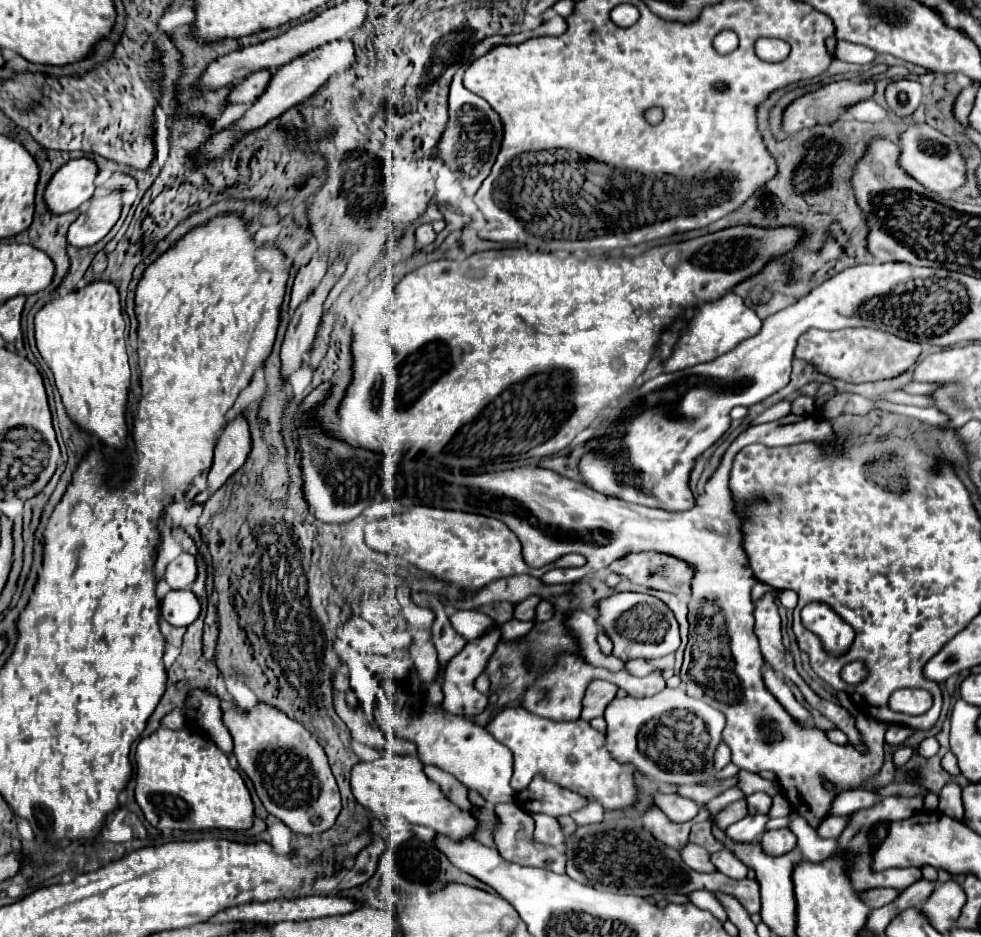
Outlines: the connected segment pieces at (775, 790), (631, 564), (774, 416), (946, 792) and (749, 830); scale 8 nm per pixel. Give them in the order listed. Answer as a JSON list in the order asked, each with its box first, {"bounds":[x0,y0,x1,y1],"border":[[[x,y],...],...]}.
[{"bounds":[739,770,781,796],"border":[[[741,770],[739,772],[739,788],[751,796],[753,792],[765,792],[769,796],[777,796],[781,790],[779,790],[779,784],[777,782],[771,782],[771,780],[763,780],[759,774],[751,774],[747,770]]]},{"bounds":[607,552,695,594],"border":[[[637,552],[615,560],[607,572],[629,578],[633,584],[669,594],[691,594],[695,568],[675,556],[659,552]]]},{"bounds":[751,400,791,426],"border":[[[782,400],[774,406],[768,408],[762,414],[760,414],[756,419],[751,422],[751,426],[762,424],[765,422],[771,422],[782,418],[790,413],[791,402]]]},{"bounds":[939,780,964,821],"border":[[[950,780],[939,794],[939,812],[961,821],[964,816],[964,807],[961,798],[962,789],[955,780]]]},{"bounds":[725,814,769,842],"border":[[[755,814],[755,816],[745,816],[743,820],[735,822],[725,830],[727,838],[733,838],[733,842],[753,842],[759,834],[765,830],[765,822],[769,818],[765,814]]]}]

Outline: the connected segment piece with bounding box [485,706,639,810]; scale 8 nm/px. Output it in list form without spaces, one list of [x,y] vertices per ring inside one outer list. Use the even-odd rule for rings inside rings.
[[[521,706],[499,710],[485,726],[491,736],[513,752],[513,790],[525,790],[531,780],[541,774],[557,786],[565,786],[585,798],[599,800],[605,810],[623,810],[637,804],[639,786],[635,784],[635,768],[627,762],[615,762],[603,746],[605,734],[597,732],[585,720],[555,722],[539,718]]]

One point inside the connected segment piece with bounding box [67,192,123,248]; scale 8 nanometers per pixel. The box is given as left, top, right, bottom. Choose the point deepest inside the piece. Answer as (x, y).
(91, 226)

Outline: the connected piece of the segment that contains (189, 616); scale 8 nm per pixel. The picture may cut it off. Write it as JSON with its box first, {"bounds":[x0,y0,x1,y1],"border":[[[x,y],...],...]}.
{"bounds":[161,590,199,626],"border":[[[171,590],[161,602],[163,618],[171,626],[189,626],[199,616],[199,610],[199,600],[189,590]]]}

